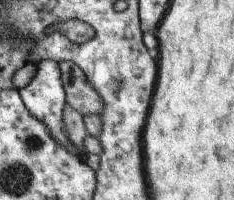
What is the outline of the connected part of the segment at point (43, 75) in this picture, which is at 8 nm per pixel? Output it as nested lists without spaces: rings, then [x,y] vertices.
[[[41,60],[36,68],[37,74],[33,80],[25,88],[18,89],[19,96],[27,110],[33,114],[33,118],[41,120],[45,128],[49,128],[53,140],[57,140],[57,144],[78,156],[77,146],[69,142],[63,128],[63,108],[67,97],[61,80],[60,63],[55,60]]]

